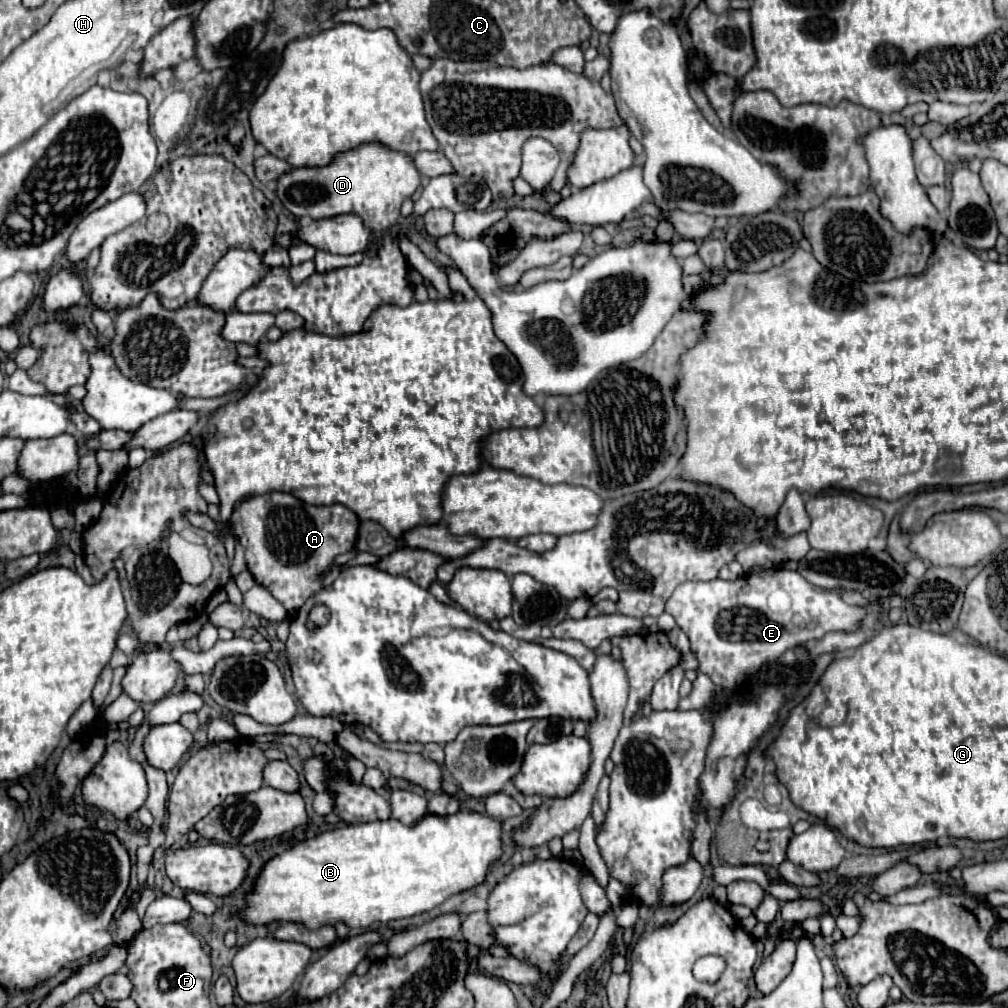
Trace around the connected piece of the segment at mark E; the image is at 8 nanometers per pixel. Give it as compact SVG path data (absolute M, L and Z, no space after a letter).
M774 567L756 575L742 575L736 581L686 581L674 589L672 597L666 601L664 611L670 613L676 619L676 625L688 635L692 651L700 661L700 673L706 673L718 689L736 689L756 675L766 663L776 661L794 645L820 639L830 631L852 633L866 617L864 607L852 607L844 603L838 591L818 589L808 581L802 581L800 573L782 567Z

